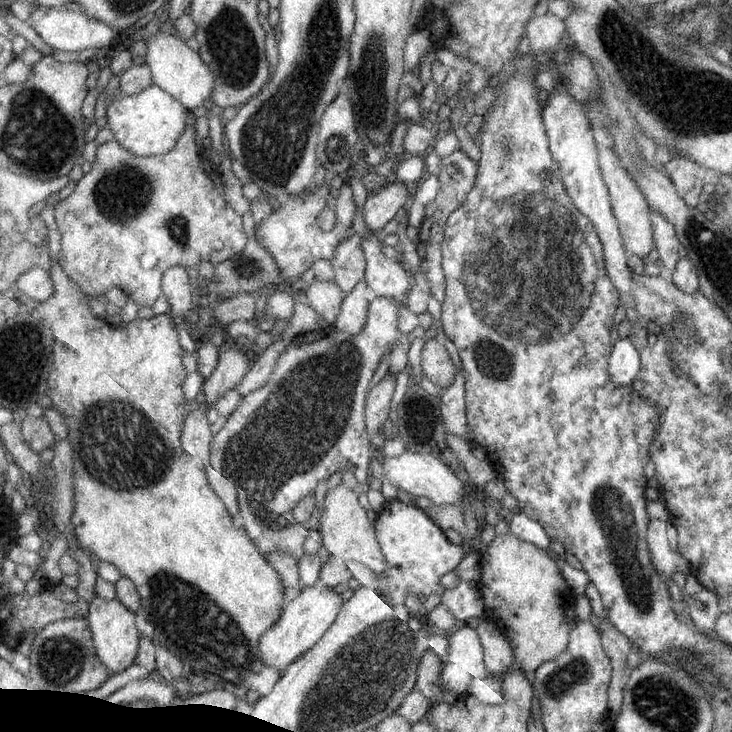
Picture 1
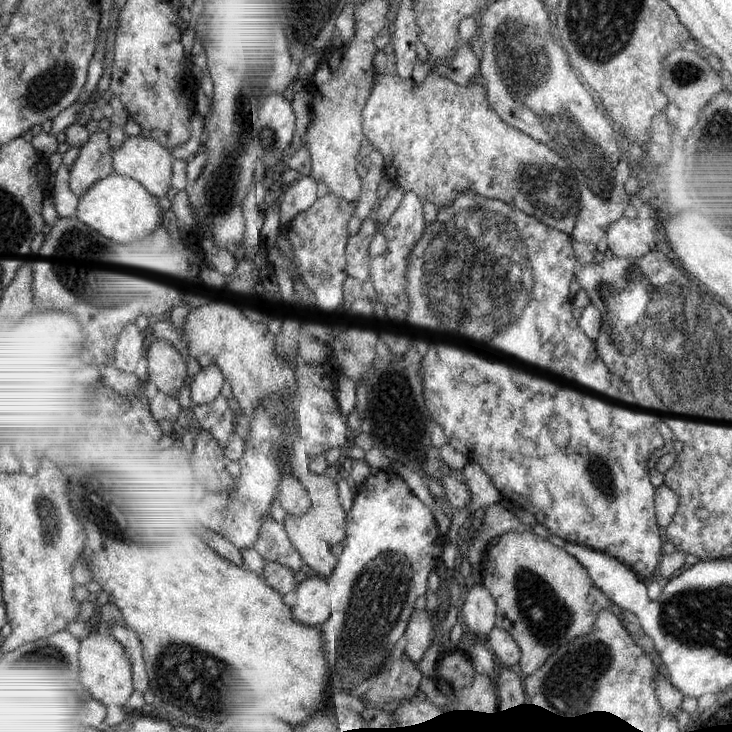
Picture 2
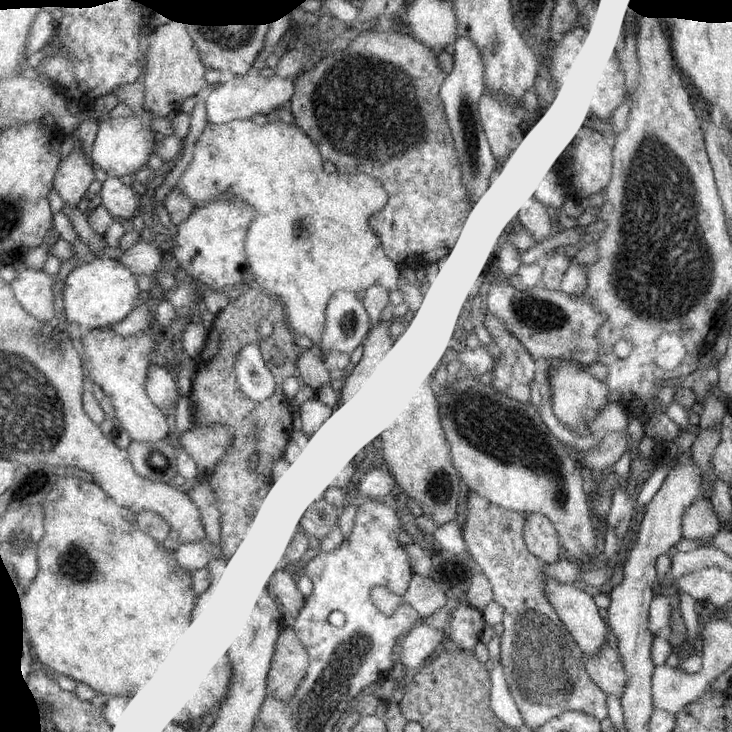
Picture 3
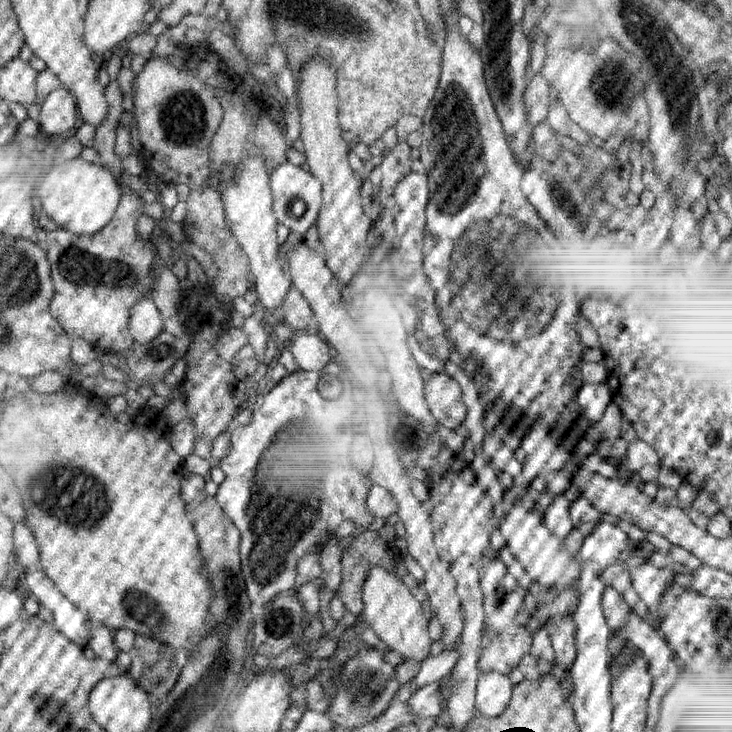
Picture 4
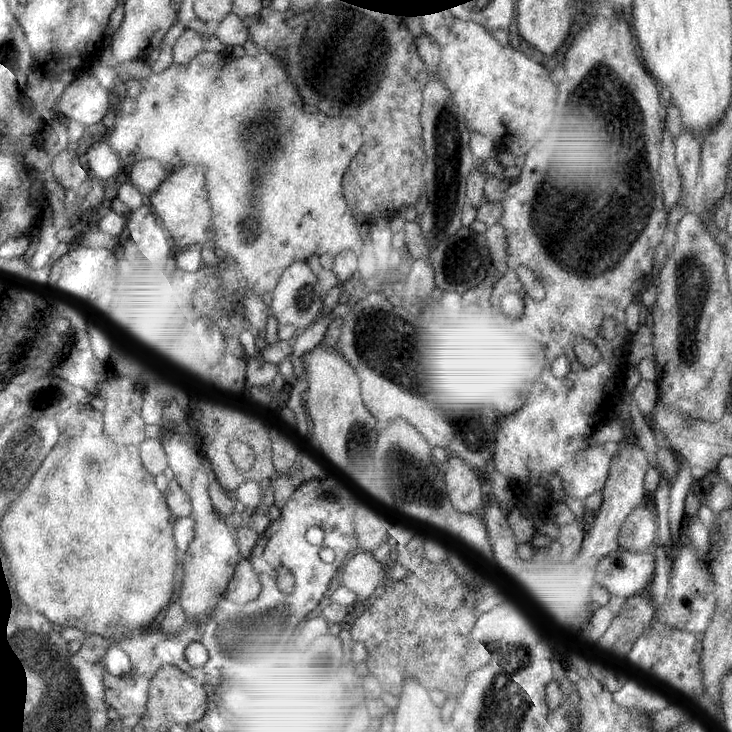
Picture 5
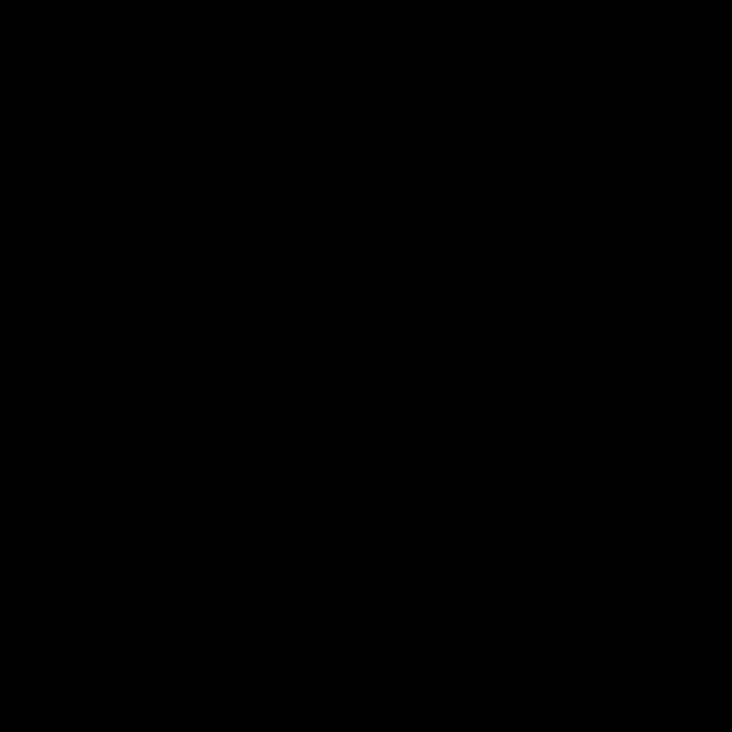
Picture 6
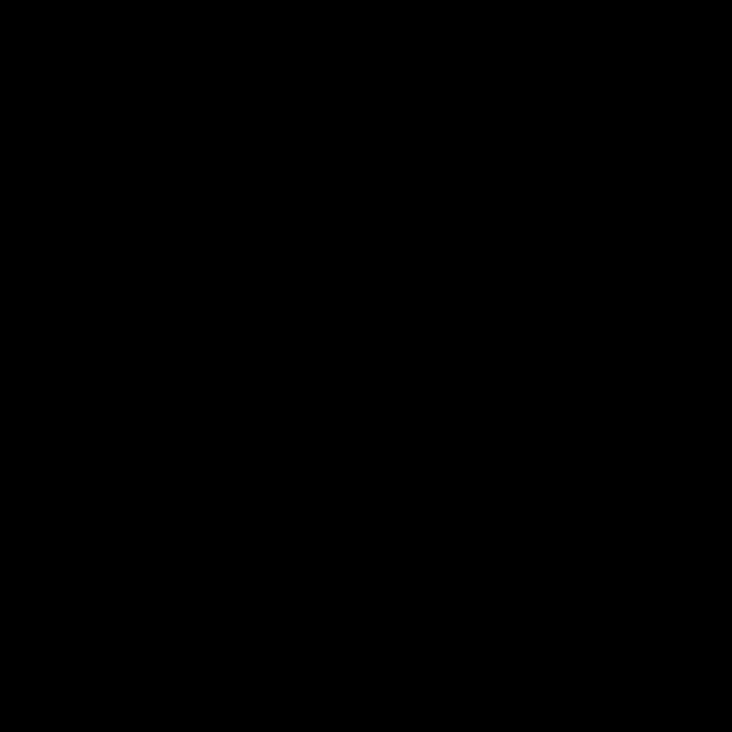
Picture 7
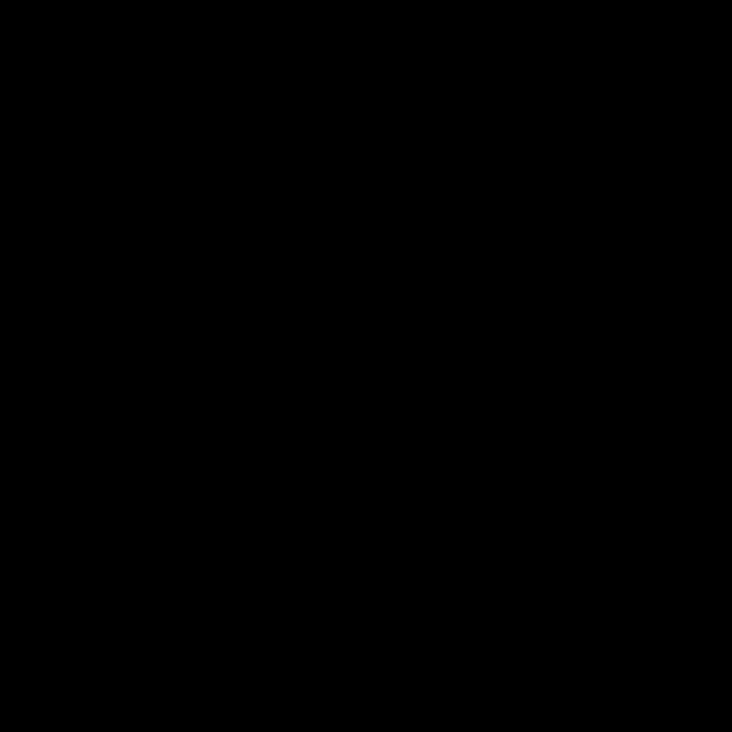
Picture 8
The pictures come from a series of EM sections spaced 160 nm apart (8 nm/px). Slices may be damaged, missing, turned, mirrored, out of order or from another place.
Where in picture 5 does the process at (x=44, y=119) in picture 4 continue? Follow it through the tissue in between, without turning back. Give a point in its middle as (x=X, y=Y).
(x=103, y=162)

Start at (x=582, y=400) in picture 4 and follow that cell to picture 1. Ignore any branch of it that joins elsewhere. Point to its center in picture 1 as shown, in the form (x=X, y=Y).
(x=624, y=364)

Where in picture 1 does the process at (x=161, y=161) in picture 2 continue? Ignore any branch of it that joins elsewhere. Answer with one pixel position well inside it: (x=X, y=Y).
(x=177, y=69)

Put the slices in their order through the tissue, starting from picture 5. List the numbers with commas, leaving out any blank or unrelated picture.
5, 3, 4, 1, 2

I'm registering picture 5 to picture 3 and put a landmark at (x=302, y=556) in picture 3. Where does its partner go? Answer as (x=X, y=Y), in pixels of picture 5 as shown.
(x=266, y=479)

